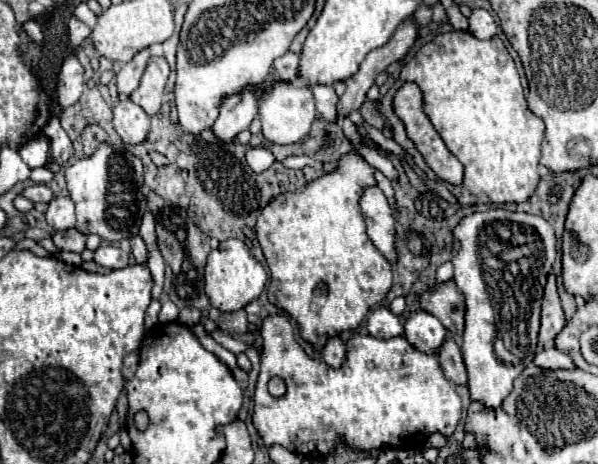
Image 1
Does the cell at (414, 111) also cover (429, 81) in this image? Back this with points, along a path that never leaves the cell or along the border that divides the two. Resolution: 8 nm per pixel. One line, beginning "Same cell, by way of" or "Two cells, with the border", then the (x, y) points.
Two cells, with the border (407, 83), (417, 83), (420, 86), (420, 89), (422, 89), (425, 112), (426, 115), (428, 115), (428, 117), (430, 118), (431, 122)

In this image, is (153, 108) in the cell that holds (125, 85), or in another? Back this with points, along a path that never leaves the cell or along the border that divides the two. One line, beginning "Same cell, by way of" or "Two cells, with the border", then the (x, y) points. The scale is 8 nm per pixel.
Two cells, with the border (130, 96), (139, 87), (142, 75), (146, 70), (146, 65), (148, 64), (148, 61), (151, 59), (151, 56)

